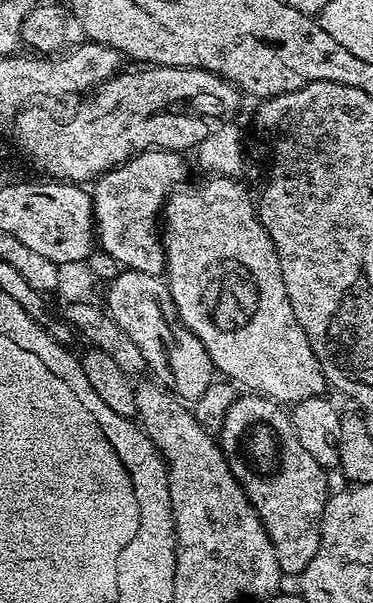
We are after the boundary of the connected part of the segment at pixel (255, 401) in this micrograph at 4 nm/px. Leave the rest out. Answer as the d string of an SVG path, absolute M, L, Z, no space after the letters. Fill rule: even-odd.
M243 393L240 399L235 399L228 405L227 412L223 415L223 424L217 430L217 442L233 477L237 477L237 481L243 486L253 509L257 509L263 528L269 533L269 541L273 541L280 572L284 576L302 575L319 548L319 526L329 498L328 472L317 465L317 461L313 461L313 457L309 457L309 452L301 446L301 441L297 441L290 414L274 399L258 393Z

